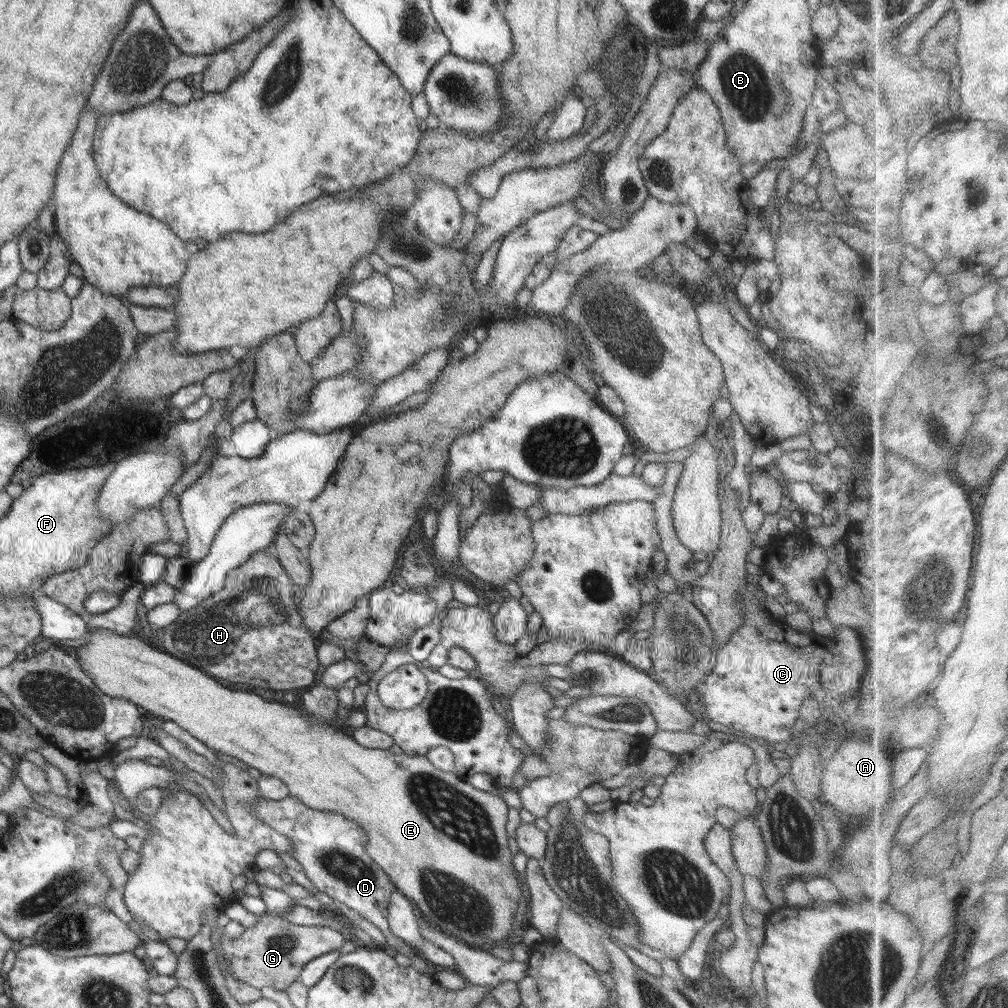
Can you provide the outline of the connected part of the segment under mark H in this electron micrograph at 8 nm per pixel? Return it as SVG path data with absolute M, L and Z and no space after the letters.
M267 549L258 550L224 578L224 586L193 609L181 612L179 618L162 632L162 648L168 654L200 668L218 680L250 684L258 688L292 691L312 686L318 678L320 663L314 637L302 626L295 600L297 586L281 562Z

